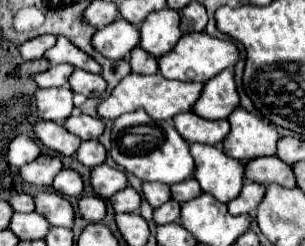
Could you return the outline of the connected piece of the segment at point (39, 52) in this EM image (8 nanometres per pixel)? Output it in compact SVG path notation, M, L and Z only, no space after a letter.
M46 34L46 36L38 36L38 38L24 42L18 50L20 50L20 56L24 60L36 60L36 58L42 58L44 52L54 46L54 42L56 42L56 36Z

